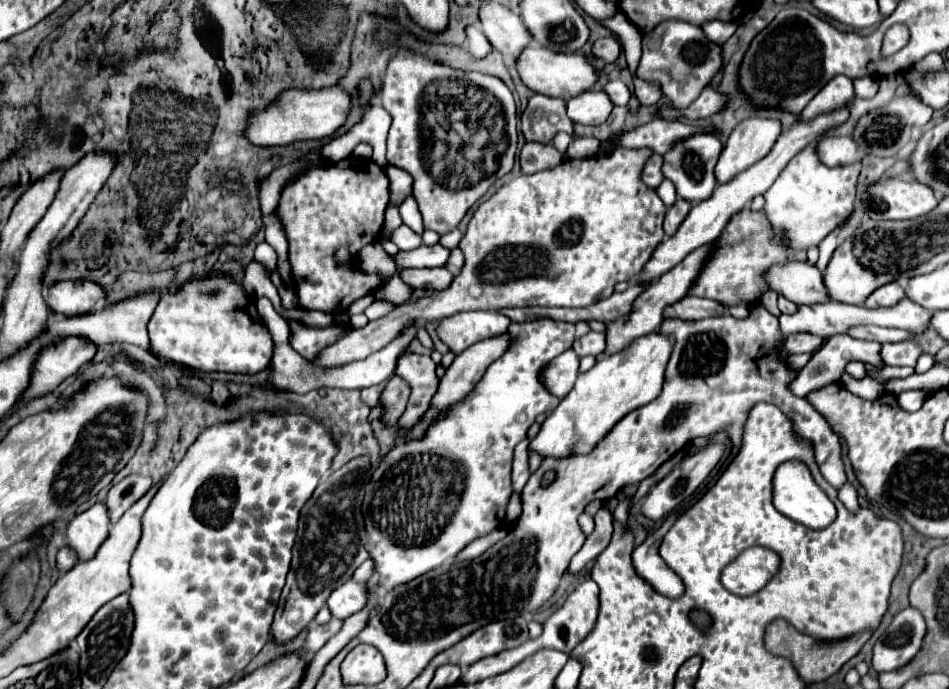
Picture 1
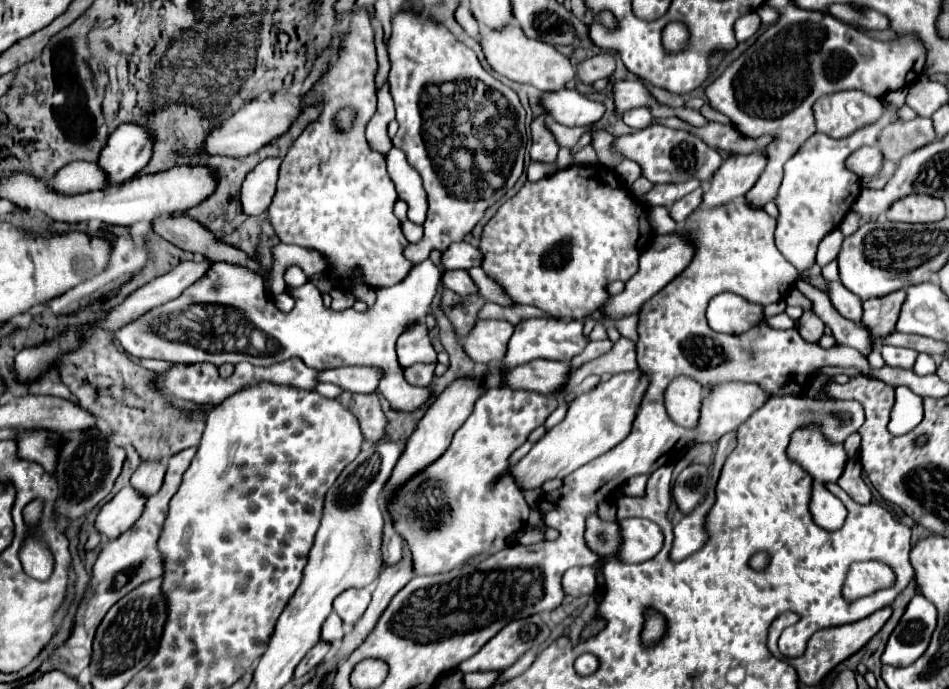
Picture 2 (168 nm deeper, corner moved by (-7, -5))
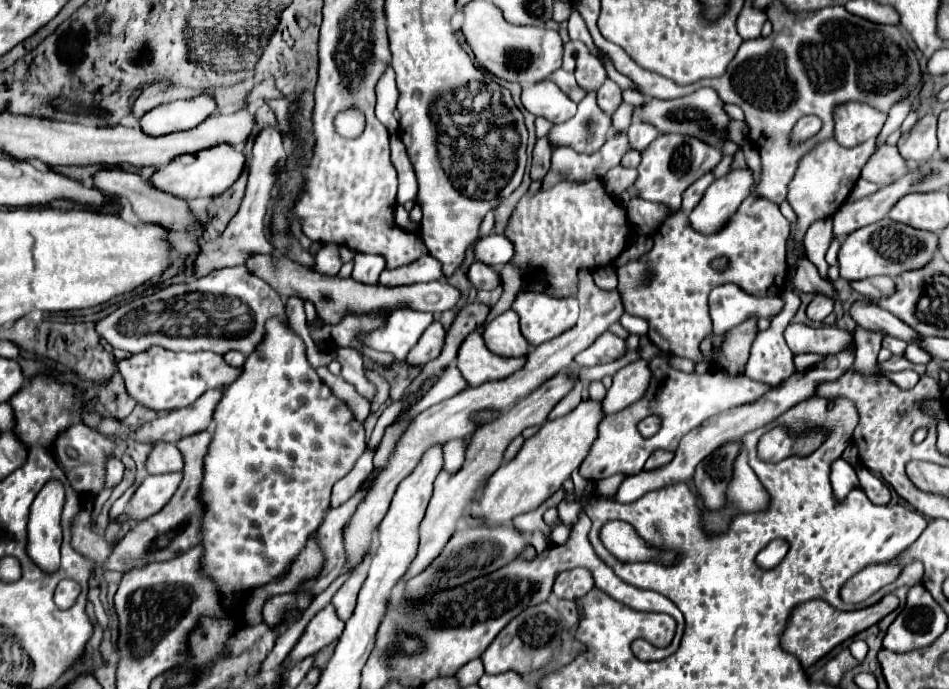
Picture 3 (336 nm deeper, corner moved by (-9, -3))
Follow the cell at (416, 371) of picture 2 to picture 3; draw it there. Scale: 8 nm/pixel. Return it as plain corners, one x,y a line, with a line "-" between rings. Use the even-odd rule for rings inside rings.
431,322
431,326
427,326
427,330
421,334
419,342
409,350
407,362
411,366
423,366
429,360
437,358
443,346
443,338
445,338
445,330
441,322

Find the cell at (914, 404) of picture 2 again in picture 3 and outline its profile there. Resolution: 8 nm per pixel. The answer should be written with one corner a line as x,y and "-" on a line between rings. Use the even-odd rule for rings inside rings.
901,370
901,372
887,372
885,374
893,384
897,384
899,388
913,388
919,382
919,374
913,370

